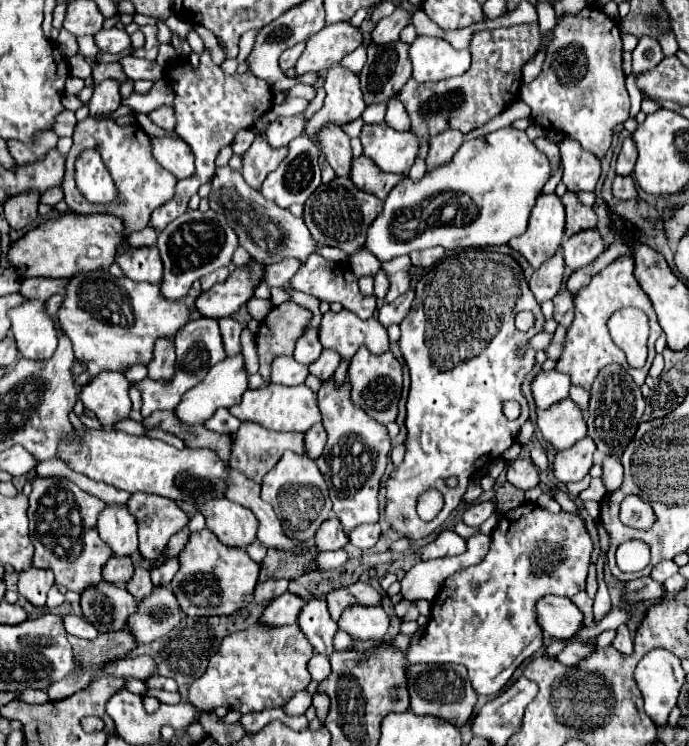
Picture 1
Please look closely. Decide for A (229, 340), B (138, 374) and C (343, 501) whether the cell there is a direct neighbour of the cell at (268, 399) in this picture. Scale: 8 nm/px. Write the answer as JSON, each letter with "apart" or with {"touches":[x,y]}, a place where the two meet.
{"A":"apart","B":"apart","C":{"touches":[319,407]}}

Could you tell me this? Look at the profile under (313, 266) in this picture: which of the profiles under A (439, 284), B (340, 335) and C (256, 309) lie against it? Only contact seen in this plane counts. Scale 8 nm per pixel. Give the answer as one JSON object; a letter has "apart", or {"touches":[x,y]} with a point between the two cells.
{"A":"apart","B":{"touches":[357,315]},"C":"apart"}

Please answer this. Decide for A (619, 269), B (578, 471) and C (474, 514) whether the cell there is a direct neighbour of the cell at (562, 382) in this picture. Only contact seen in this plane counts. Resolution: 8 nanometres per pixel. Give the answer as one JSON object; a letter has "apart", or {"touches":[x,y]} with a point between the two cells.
{"A":{"touches":[565,374]},"B":"apart","C":"apart"}

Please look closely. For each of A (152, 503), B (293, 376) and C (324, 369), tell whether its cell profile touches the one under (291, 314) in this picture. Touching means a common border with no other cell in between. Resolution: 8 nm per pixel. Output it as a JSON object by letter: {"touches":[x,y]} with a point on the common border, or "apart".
{"A":"apart","B":{"touches":[274,360]},"C":"apart"}

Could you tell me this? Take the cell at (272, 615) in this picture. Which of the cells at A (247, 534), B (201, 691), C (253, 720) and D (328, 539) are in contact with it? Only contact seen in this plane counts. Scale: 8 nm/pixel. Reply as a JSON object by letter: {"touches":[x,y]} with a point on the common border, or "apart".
{"A":"apart","B":{"touches":[275,626]},"C":"apart","D":"apart"}

